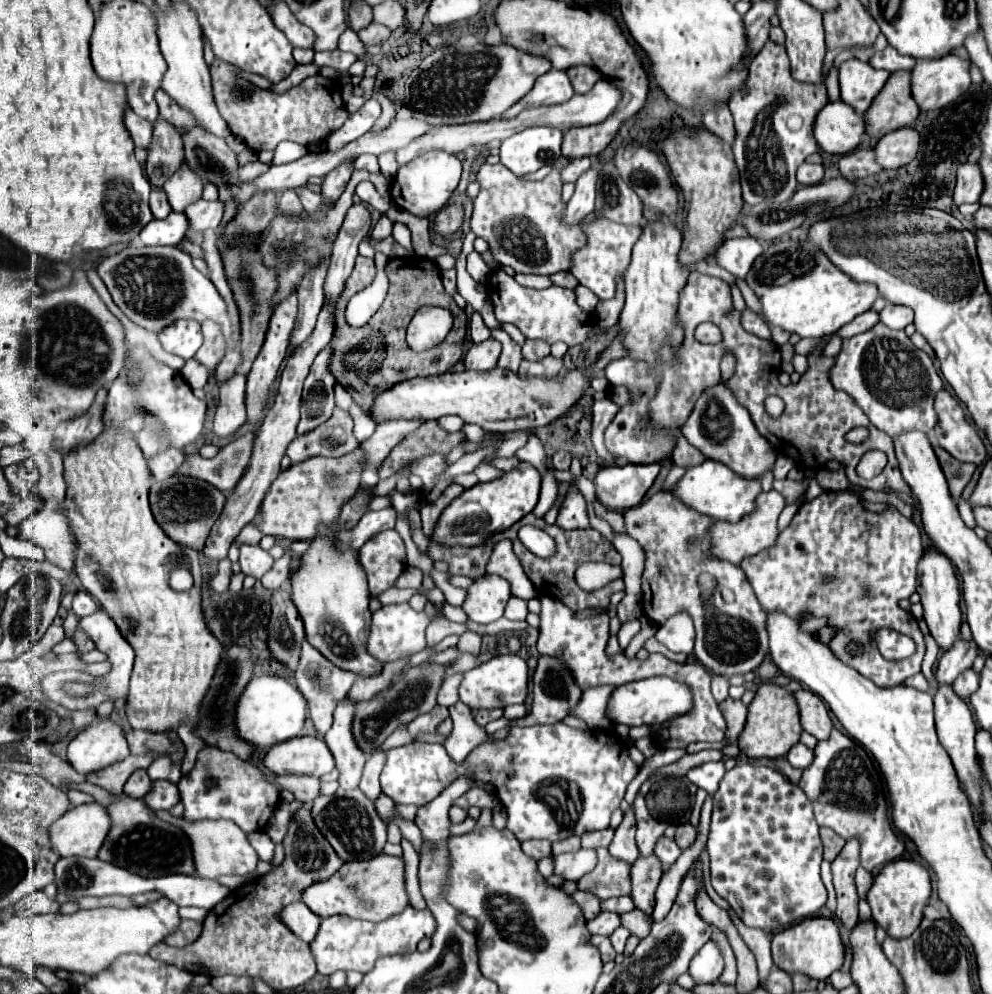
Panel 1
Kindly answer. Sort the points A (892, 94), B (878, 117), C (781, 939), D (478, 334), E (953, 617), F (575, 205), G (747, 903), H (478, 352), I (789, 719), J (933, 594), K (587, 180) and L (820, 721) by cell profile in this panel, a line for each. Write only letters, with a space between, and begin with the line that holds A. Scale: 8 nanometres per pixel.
A B
C
D
E J
F K
G
H
I
L

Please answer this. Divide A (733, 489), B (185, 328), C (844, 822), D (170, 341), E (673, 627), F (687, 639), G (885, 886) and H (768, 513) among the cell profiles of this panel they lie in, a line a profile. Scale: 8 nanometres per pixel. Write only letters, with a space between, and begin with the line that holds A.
A
B D
C
E F
G
H

